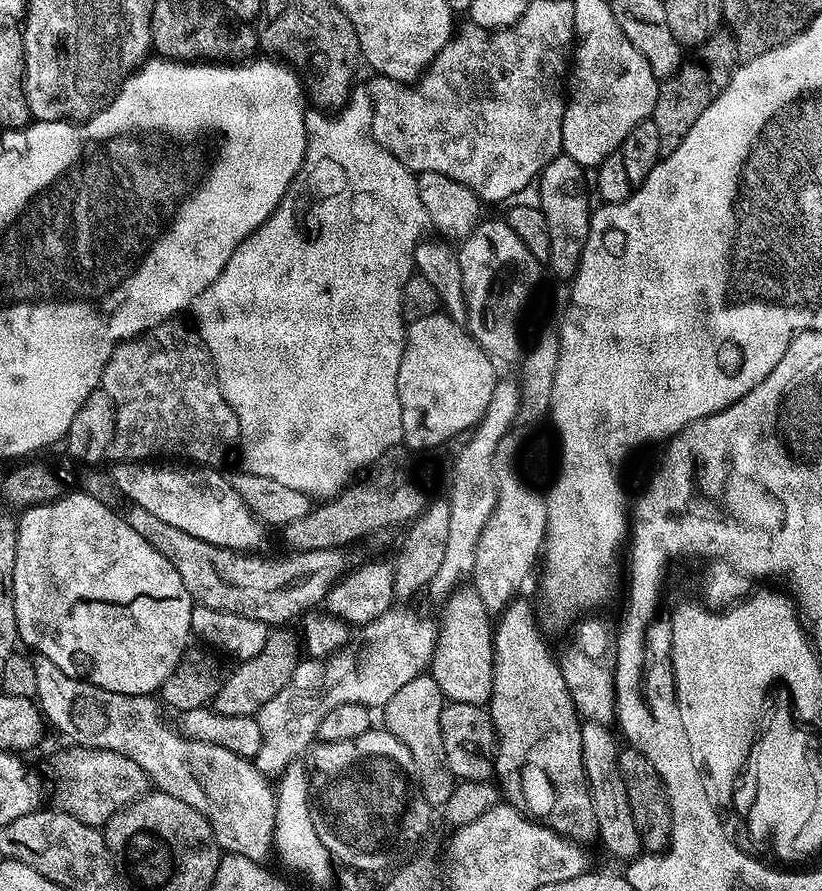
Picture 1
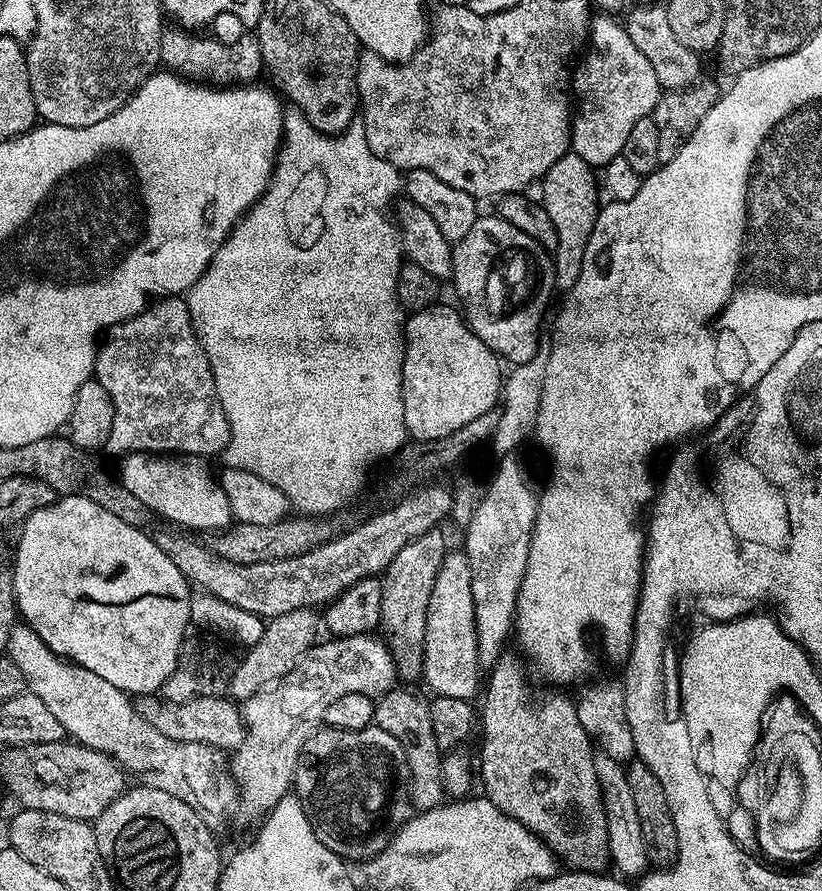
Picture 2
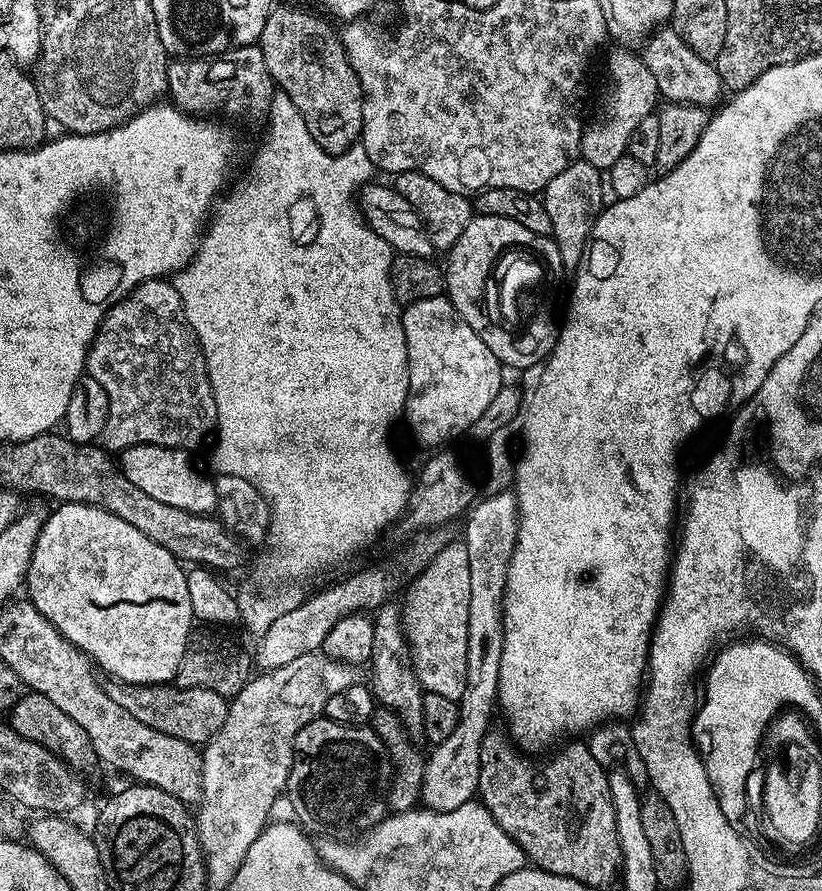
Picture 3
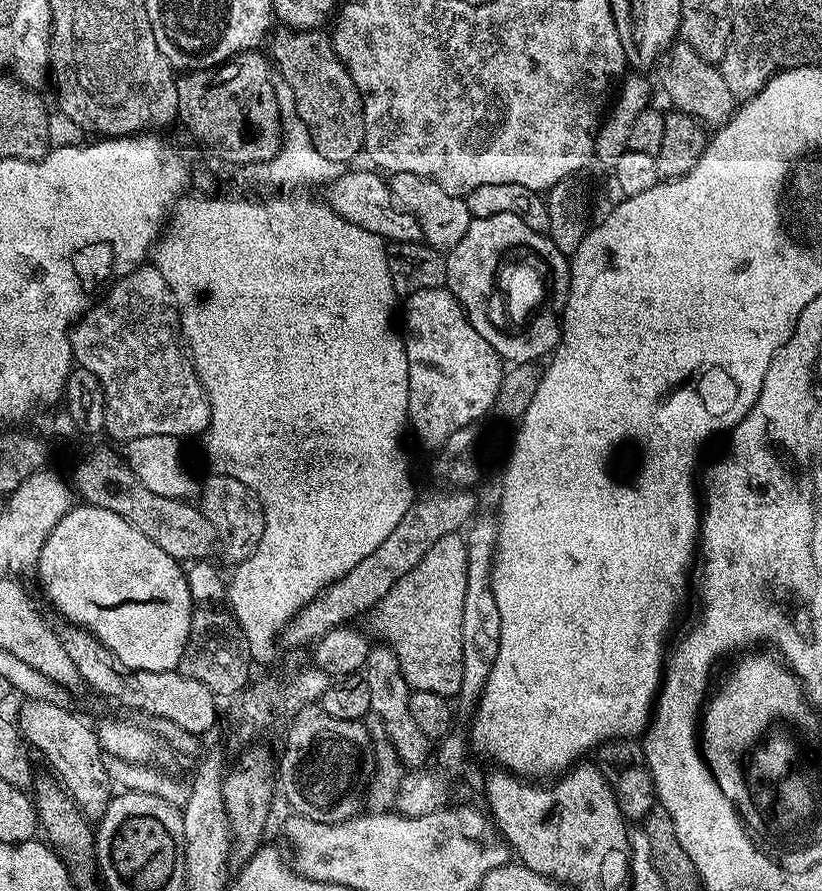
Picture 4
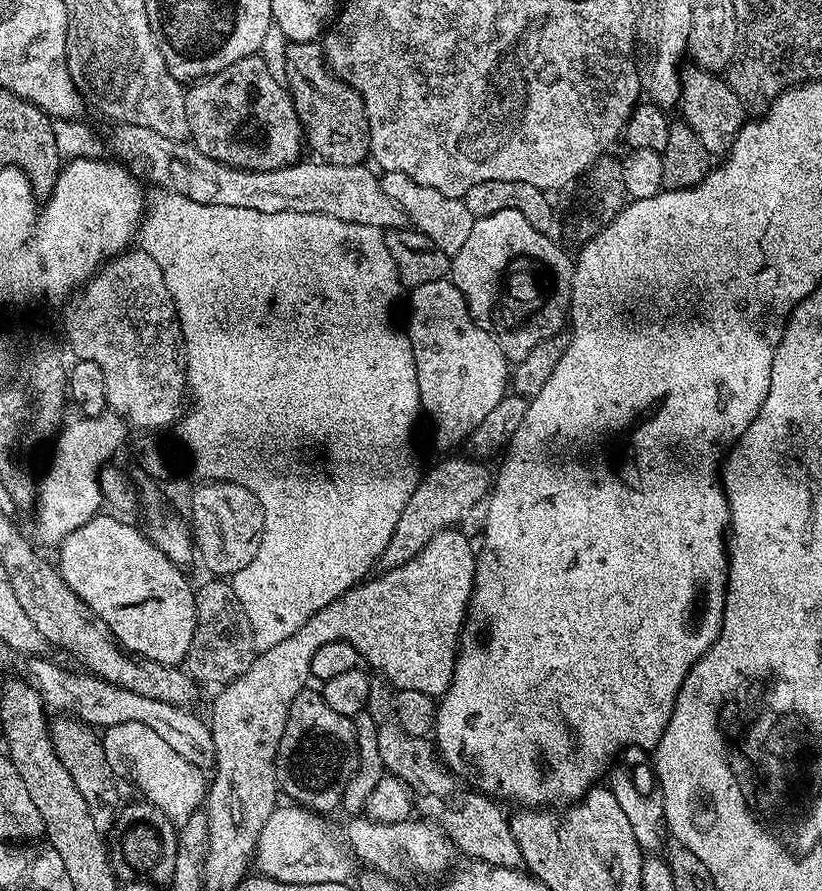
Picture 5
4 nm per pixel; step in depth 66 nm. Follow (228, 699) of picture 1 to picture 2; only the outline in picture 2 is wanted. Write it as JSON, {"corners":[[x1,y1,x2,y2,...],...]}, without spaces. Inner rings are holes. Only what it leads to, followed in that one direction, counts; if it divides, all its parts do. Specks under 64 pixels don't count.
{"corners":[[311,608,290,610,290,614,271,617,264,625,262,638,258,638,258,642,250,645,245,651,248,653,233,667,232,681,227,695,233,701,243,702,269,685,273,685,277,680,283,679,290,670,295,668,295,663,300,656,304,656,317,643,316,631,321,631,321,628,321,621]]}

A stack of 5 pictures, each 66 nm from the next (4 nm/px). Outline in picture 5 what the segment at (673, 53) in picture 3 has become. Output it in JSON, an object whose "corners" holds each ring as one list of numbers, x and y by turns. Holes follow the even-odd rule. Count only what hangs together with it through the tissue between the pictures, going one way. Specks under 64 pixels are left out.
{"corners":[[685,67,680,73,680,104,684,108,683,123,698,134,702,146,706,146,713,154,731,153,732,143,736,141,737,134,746,123,744,117,745,101,728,85,727,79,715,76,704,68]]}

